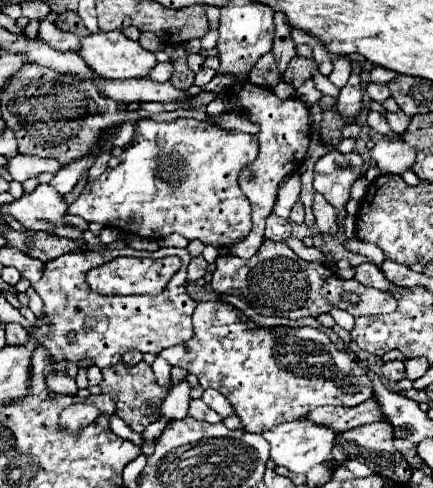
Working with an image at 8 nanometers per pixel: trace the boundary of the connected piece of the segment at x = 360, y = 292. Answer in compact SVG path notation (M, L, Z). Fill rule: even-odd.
M265 240L261 244L261 248L257 250L257 254L249 260L241 260L237 256L219 256L215 260L215 272L213 272L213 290L217 294L231 294L237 296L239 300L243 300L247 306L251 306L257 314L261 316L281 316L281 318L289 318L289 320L299 320L303 316L319 316L323 312L329 310L329 306L337 306L347 310L351 316L369 316L369 314L389 314L397 308L397 302L391 294L375 290L375 288L367 288L355 280L341 280L337 278L325 264L311 264L301 260L285 242L271 242ZM343 292L349 294L357 294L359 302L351 304L349 300L345 302Z

